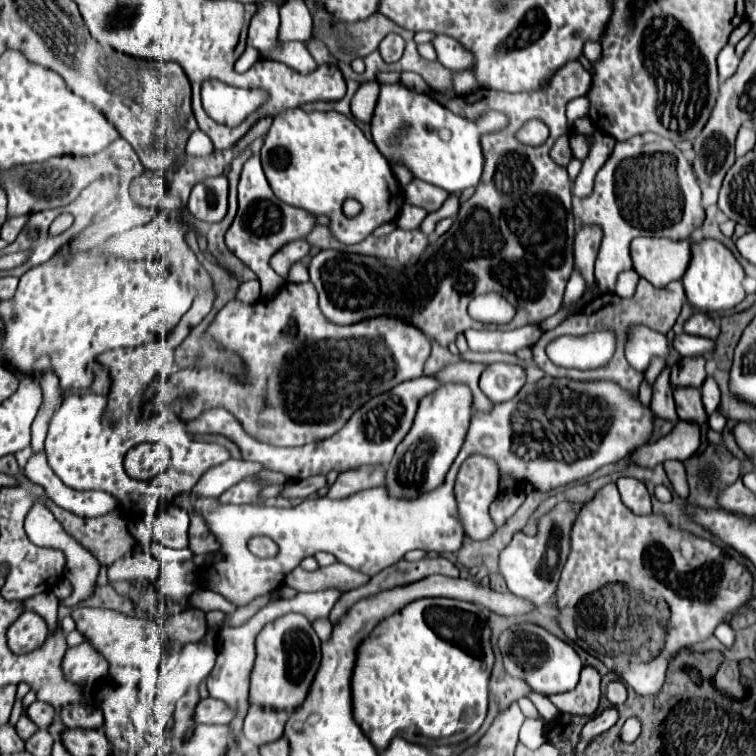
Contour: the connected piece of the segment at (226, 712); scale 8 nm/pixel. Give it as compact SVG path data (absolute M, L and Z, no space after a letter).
M203 698L195 708L195 724L229 724L235 712L217 698Z

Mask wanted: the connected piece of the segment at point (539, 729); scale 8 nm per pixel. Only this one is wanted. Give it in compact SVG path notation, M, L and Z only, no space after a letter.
M525 718L521 732L519 732L519 740L535 750L545 742L545 720L543 718Z

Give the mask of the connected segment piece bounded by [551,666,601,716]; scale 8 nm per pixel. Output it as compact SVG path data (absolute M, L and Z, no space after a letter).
M585 666L581 670L581 680L571 692L553 694L551 702L561 710L569 714L595 714L599 706L599 684L601 676L593 666Z

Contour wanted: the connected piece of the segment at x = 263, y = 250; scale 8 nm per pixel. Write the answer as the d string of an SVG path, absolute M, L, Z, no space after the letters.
M251 156L245 162L243 172L241 172L239 210L237 210L233 224L229 226L229 230L225 234L225 244L241 262L245 262L257 274L259 282L261 282L263 298L275 296L275 292L279 292L279 288L285 284L285 280L277 272L273 272L273 268L269 266L269 258L287 242L307 236L313 226L315 226L315 218L309 212L281 202L273 194L269 182L265 180L259 156Z

